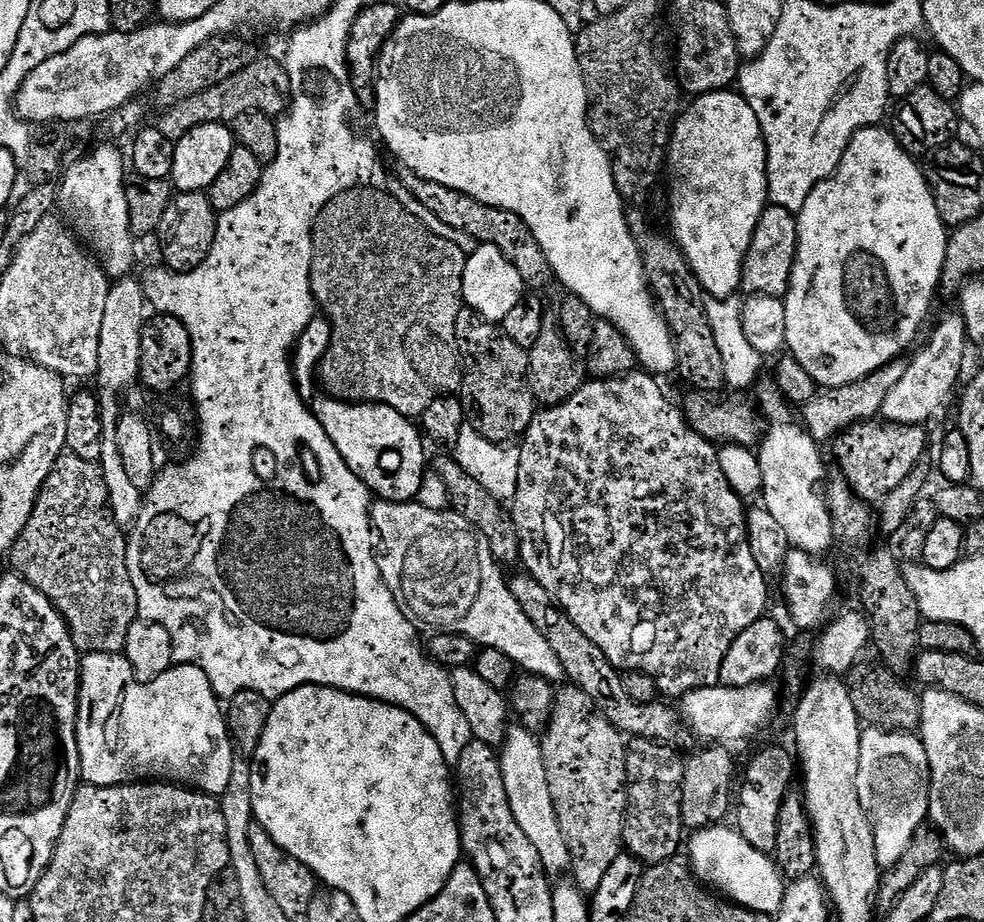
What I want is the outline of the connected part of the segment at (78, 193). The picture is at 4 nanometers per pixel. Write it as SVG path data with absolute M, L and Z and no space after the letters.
M104 144L101 148L94 149L92 156L78 161L69 170L68 177L64 180L64 192L62 188L63 199L65 196L76 207L72 212L73 221L71 220L71 223L73 225L81 224L81 228L78 228L79 235L87 241L91 251L95 253L100 263L103 264L104 271L112 278L127 277L132 272L131 268L136 264L137 241L132 235L128 190L129 185L127 183L124 184L124 156L112 144Z

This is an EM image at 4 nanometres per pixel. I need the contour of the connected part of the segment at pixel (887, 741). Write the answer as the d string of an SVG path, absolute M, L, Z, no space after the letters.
M868 726L860 733L860 801L872 821L881 866L897 865L932 811L932 767L919 735Z

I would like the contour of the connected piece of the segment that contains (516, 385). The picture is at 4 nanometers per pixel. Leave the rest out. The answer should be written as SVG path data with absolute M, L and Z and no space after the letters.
M467 306L460 310L456 337L464 356L476 353L476 357L466 360L466 380L469 385L472 383L472 404L480 415L481 430L492 442L512 442L515 436L523 437L538 411L530 379L529 353L506 335L499 323L484 319Z

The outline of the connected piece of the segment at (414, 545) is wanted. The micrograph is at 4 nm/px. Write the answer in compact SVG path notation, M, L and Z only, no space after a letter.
M419 502L373 503L371 514L374 528L382 548L388 551L387 571L392 571L396 576L428 576L428 580L404 580L400 588L398 584L398 592L407 611L421 625L429 624L432 630L462 634L484 648L502 650L502 654L510 657L525 673L559 682L564 674L566 676L566 666L558 658L547 635L524 612L524 607L516 600L515 591L510 584L508 588L507 582L504 581L504 572L500 569L501 561L493 552L487 534L471 524L463 511L452 511L430 509Z

